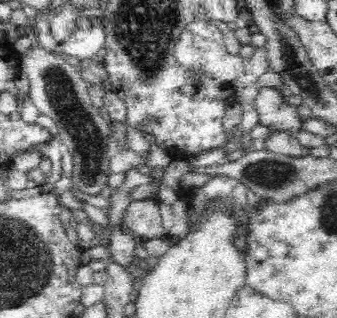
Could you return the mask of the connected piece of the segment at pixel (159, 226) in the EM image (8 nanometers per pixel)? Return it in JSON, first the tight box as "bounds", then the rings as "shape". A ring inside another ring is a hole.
{"bounds":[121,199,173,239],"shape":[[[153,199],[133,200],[121,213],[121,227],[148,239],[173,239],[162,222],[159,204]]]}

